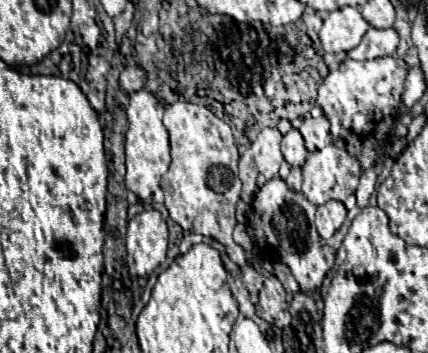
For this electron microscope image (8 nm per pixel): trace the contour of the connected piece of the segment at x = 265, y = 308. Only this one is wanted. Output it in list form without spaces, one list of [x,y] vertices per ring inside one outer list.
[[[275,275],[265,279],[265,287],[259,291],[259,303],[255,307],[257,307],[257,315],[261,319],[265,319],[267,323],[271,323],[279,329],[283,329],[291,323],[287,293]]]

